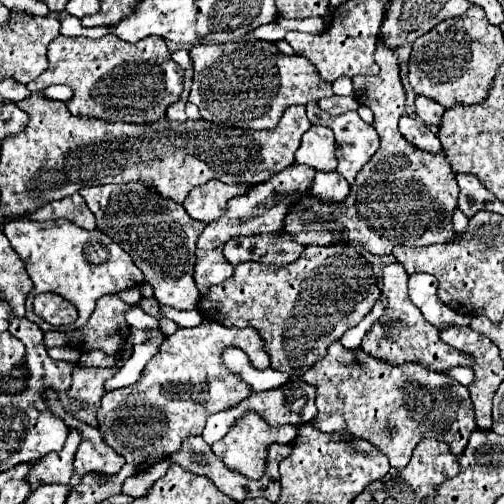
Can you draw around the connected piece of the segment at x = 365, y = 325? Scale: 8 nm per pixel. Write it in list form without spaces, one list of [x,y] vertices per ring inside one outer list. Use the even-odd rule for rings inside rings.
[[[381,296],[379,302],[373,306],[373,310],[369,312],[369,316],[365,316],[365,320],[363,320],[359,326],[347,330],[345,336],[343,336],[339,342],[341,342],[345,348],[357,348],[357,346],[361,344],[361,338],[365,338],[365,332],[369,332],[369,328],[373,328],[373,324],[381,318],[381,314],[385,314],[385,298],[383,298],[383,296]]]

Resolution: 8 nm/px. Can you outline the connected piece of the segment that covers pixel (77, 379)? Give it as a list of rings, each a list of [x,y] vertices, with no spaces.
[[[129,348],[129,352],[125,352],[125,360],[121,360],[117,368],[85,368],[81,364],[73,366],[73,382],[67,392],[71,400],[87,404],[87,406],[99,404],[101,398],[105,396],[105,382],[119,372],[119,368],[129,360],[131,354],[133,350]]]

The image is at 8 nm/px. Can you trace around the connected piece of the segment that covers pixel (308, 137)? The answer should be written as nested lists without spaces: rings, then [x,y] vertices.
[[[313,124],[301,140],[299,150],[295,152],[295,162],[307,164],[313,170],[335,170],[337,156],[335,156],[335,140],[333,132],[321,124]]]

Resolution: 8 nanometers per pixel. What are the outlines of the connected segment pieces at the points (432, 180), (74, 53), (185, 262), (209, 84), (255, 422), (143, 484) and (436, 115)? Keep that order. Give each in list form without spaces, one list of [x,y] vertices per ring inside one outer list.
[[[379,38],[375,62],[381,72],[377,76],[353,78],[357,102],[371,108],[375,116],[373,128],[381,138],[381,146],[371,156],[369,164],[365,164],[365,168],[357,174],[345,204],[321,204],[321,200],[313,200],[311,192],[305,192],[305,196],[297,200],[285,216],[285,232],[293,232],[293,240],[303,246],[357,242],[371,254],[389,256],[397,244],[427,246],[449,242],[453,236],[451,216],[457,206],[459,186],[449,168],[445,150],[437,152],[437,156],[421,152],[419,148],[413,148],[413,144],[407,144],[399,132],[399,118],[405,112],[407,96],[399,80],[399,60],[395,52],[397,50],[393,48],[385,48]]]
[[[107,34],[99,40],[91,40],[85,36],[67,38],[59,36],[49,44],[49,68],[27,84],[31,92],[47,88],[51,84],[65,84],[73,88],[73,98],[67,102],[67,108],[75,116],[99,118],[105,122],[127,122],[127,124],[153,124],[153,120],[161,120],[167,108],[181,98],[183,92],[183,68],[171,60],[171,52],[163,38],[149,36],[137,44],[121,42],[117,36]]]
[[[139,182],[89,186],[81,188],[79,194],[95,214],[97,228],[119,244],[145,274],[145,280],[153,286],[159,304],[177,310],[197,308],[201,294],[193,282],[195,242],[203,232],[205,222],[191,218],[181,204],[163,198],[161,194],[155,196],[155,192]]]
[[[273,42],[205,44],[191,48],[189,54],[195,70],[189,102],[199,108],[201,118],[213,124],[243,130],[271,130],[287,106],[333,96],[331,84],[319,78],[319,72],[307,58],[287,56]]]
[[[245,412],[235,426],[217,442],[213,444],[213,452],[227,464],[227,468],[237,470],[249,478],[259,478],[263,474],[263,466],[265,466],[265,448],[271,442],[293,442],[293,436],[297,436],[297,424],[283,424],[281,428],[273,428],[269,424],[265,424],[265,420],[261,420],[261,416],[257,416],[257,412]]]
[[[165,458],[163,462],[157,462],[155,466],[151,466],[147,472],[139,472],[135,476],[131,476],[129,480],[125,480],[123,484],[123,494],[127,496],[133,496],[133,498],[139,498],[139,496],[145,496],[149,492],[149,488],[153,486],[155,480],[159,480],[161,476],[165,476],[167,468],[169,468],[169,462],[171,458]]]
[[[417,96],[417,100],[415,100],[415,112],[417,112],[417,116],[423,122],[439,128],[439,122],[441,122],[441,116],[443,116],[445,108],[441,104],[437,104],[435,100],[429,100],[425,96]]]

